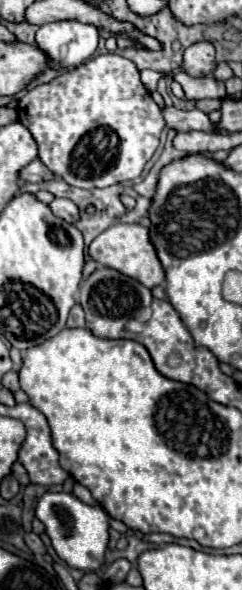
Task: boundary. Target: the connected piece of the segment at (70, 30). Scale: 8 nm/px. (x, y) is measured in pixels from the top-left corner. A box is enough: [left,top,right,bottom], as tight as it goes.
[36,21,98,67]

